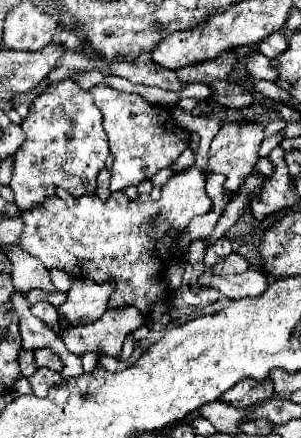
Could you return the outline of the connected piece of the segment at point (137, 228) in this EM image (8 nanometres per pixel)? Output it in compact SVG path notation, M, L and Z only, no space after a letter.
M197 166L173 174L161 188L157 202L149 194L139 194L135 200L129 200L121 192L115 192L103 202L95 194L75 198L69 192L57 190L55 198L21 214L25 230L17 244L41 260L47 270L57 268L77 280L95 280L97 284L111 280L115 292L107 302L107 310L135 306L149 318L159 304L167 304L163 296L169 294L169 288L163 276L173 258L177 258L173 244L179 242L191 218L211 210L201 174Z

